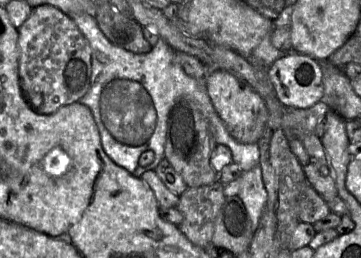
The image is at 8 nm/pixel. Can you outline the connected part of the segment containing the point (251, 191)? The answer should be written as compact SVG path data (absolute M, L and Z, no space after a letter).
M260 165L243 172L238 196L249 214L254 234L267 202L267 191L262 180Z

